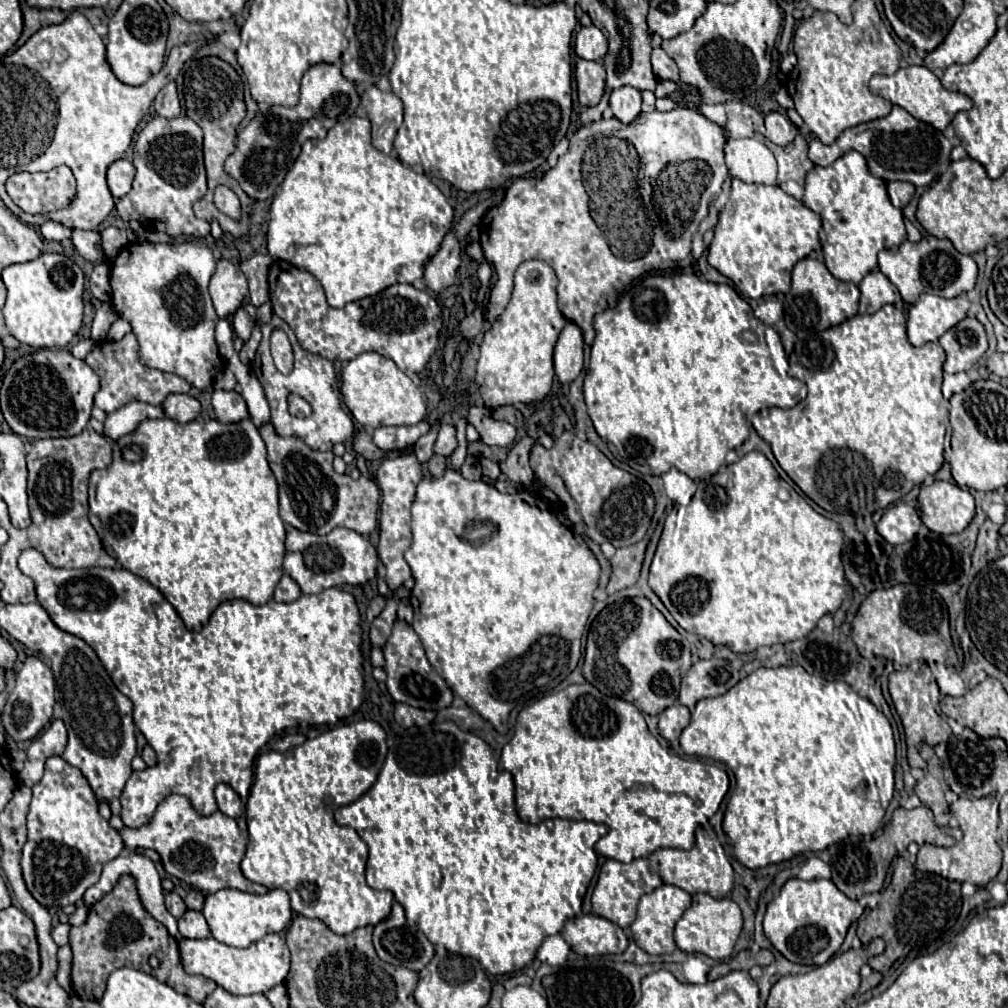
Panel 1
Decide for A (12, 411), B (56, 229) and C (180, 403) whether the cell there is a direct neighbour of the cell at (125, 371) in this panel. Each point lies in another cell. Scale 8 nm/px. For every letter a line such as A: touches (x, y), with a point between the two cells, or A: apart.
A: touches (98, 378)
B: apart
C: touches (174, 393)

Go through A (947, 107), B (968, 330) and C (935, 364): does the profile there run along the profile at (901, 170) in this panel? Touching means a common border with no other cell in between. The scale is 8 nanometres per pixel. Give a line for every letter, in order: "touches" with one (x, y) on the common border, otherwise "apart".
A: touches (918, 118)
B: apart
C: apart

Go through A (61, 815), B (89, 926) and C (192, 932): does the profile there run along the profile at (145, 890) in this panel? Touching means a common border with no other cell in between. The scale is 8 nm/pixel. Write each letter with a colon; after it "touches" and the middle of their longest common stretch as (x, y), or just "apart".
A: touches (100, 874)
B: touches (142, 904)
C: touches (178, 928)

